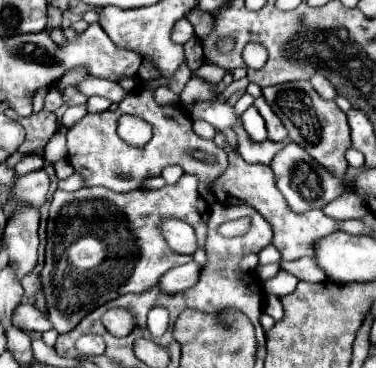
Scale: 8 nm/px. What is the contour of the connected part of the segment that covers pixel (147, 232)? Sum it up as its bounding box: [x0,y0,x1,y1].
[40,174,210,334]

